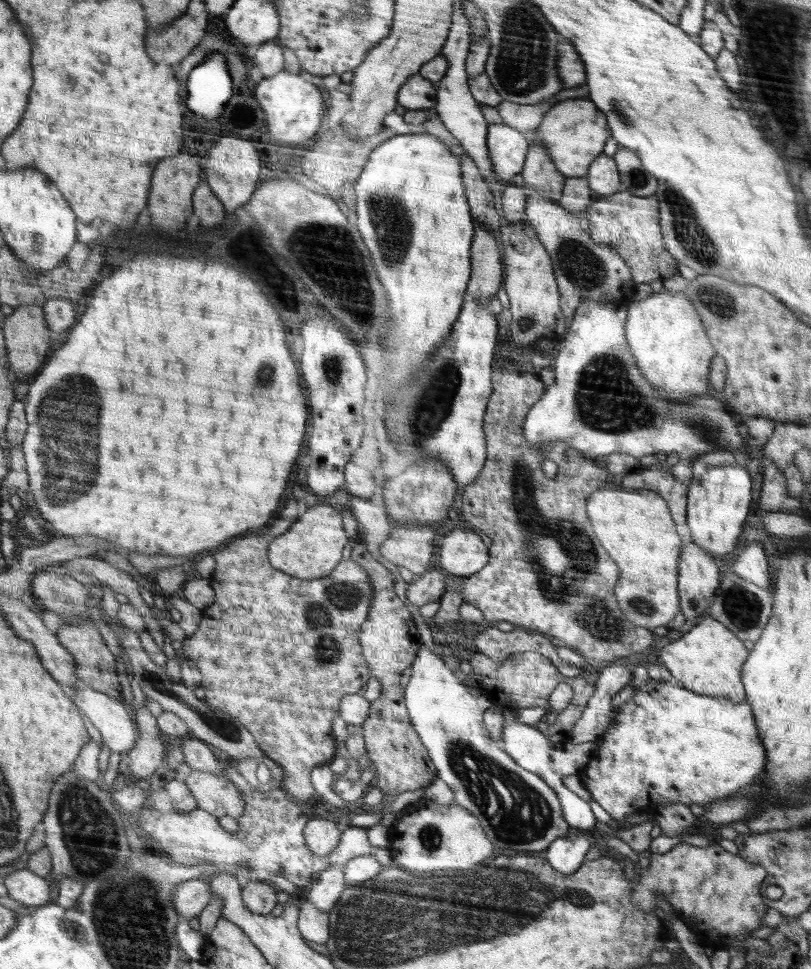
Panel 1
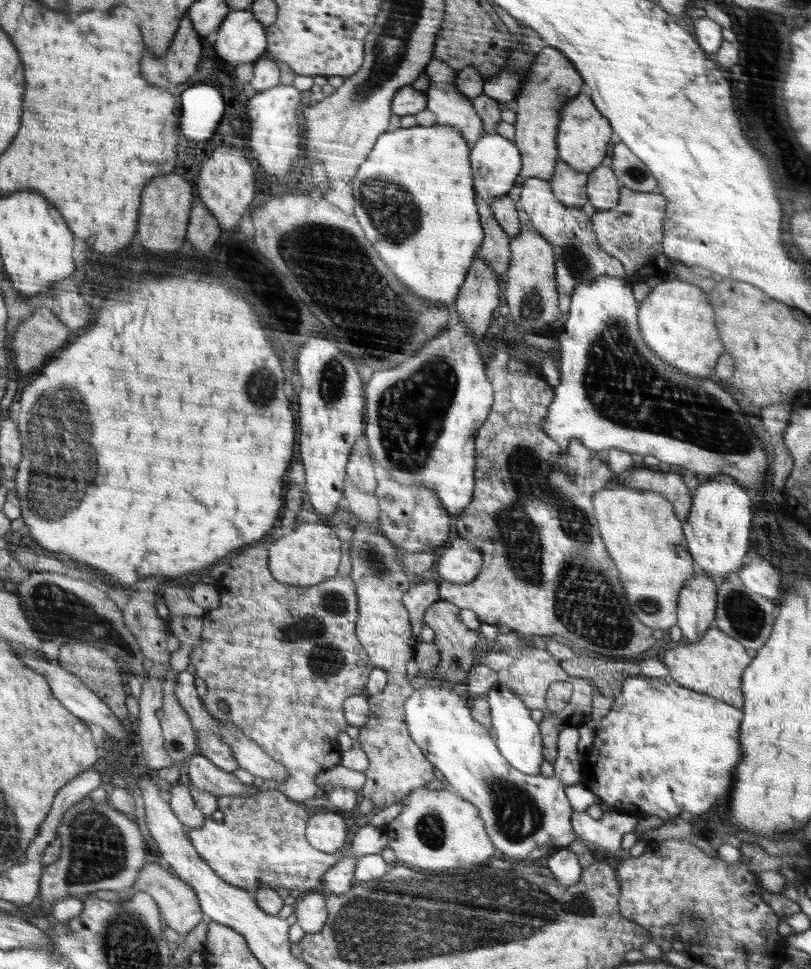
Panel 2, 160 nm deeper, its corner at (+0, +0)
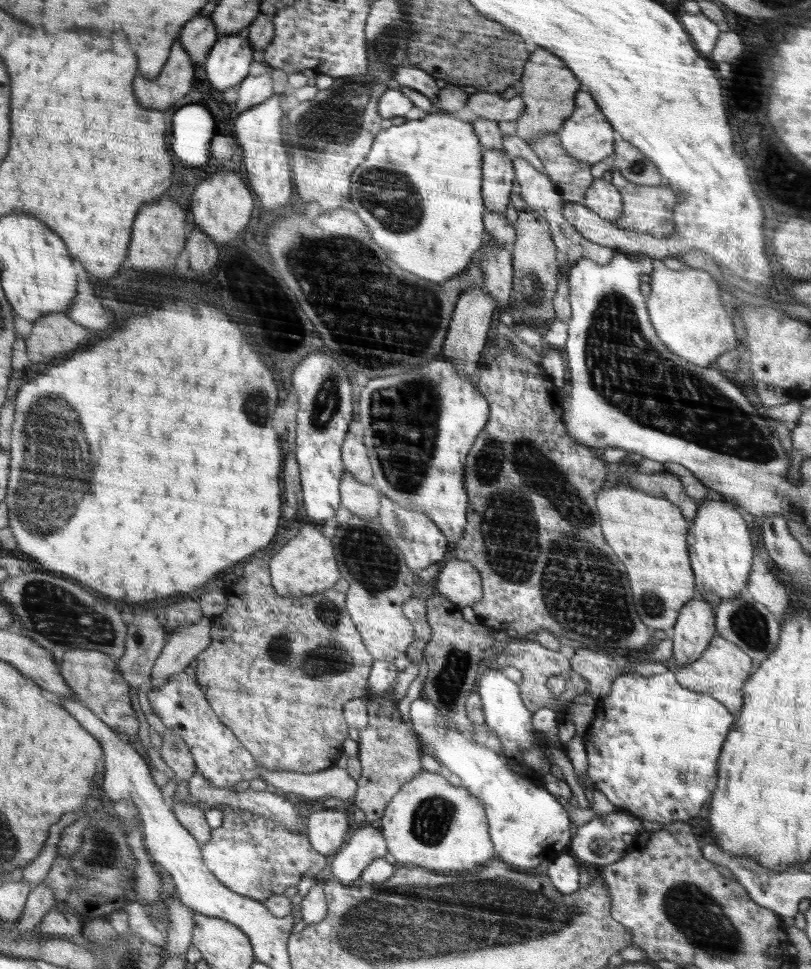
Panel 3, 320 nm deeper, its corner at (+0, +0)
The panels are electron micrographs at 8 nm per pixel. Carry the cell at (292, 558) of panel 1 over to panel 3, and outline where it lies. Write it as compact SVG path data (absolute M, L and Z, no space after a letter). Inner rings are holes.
M304 526L302 530L288 536L288 544L283 544L278 553L268 562L269 573L271 574L271 585L283 596L310 596L325 592L336 584L339 565L334 560L334 550L328 538L320 534L314 526ZM298 534L298 536L296 536Z

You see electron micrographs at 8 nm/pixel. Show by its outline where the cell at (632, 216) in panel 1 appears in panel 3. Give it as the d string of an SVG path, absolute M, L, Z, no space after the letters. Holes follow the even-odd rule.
M615 168L611 170L611 173L611 182L622 192L623 197L623 216L614 224L622 230L632 231L637 236L644 234L650 238L662 239L677 234L677 226L673 217L680 198L670 185L640 186L628 182L628 179L625 179Z

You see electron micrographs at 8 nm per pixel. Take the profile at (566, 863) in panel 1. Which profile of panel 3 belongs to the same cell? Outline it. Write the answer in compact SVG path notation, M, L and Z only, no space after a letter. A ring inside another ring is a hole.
M569 851L563 853L556 861L546 865L546 873L550 876L556 890L564 894L576 892L580 886L578 859Z

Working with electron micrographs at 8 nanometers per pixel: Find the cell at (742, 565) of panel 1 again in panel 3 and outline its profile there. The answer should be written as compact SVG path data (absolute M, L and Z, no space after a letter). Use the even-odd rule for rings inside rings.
M751 571L748 584L745 586L751 597L763 604L772 614L781 616L788 608L788 594L776 575L770 572L758 573Z

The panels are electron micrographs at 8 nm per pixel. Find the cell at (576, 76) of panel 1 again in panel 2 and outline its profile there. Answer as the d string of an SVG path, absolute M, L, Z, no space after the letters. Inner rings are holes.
M548 46L536 55L523 82L523 88L519 90L511 104L516 113L516 122L513 124L514 143L523 155L523 168L516 178L516 186L522 187L523 182L530 177L538 177L549 182L554 176L555 164L559 157L558 130L561 111L569 101L585 90L585 85L574 63L562 51Z

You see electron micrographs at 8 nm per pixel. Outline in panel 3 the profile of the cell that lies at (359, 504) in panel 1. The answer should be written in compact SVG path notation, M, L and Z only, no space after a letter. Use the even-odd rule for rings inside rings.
M348 471L343 474L340 490L343 505L354 516L374 518L379 516L380 497L374 490L374 484L364 484Z

